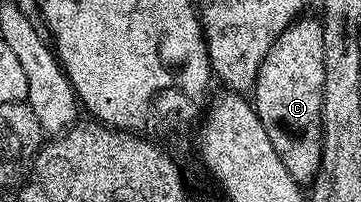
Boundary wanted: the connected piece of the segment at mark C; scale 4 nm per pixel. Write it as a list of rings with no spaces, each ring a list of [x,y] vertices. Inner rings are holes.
[[[299,17],[276,37],[260,65],[256,85],[252,92],[254,112],[260,117],[272,146],[280,153],[284,169],[300,185],[310,185],[320,169],[322,160],[322,106],[324,105],[324,29],[321,18]]]

